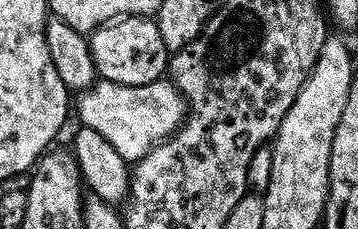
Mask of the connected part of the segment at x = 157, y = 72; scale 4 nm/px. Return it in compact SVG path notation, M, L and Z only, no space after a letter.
M124 16L118 20L100 24L90 33L91 53L95 63L95 71L102 79L111 80L114 84L130 84L147 88L151 84L160 83L169 72L169 53L165 46L165 38L161 38L161 30L154 19L145 16Z

